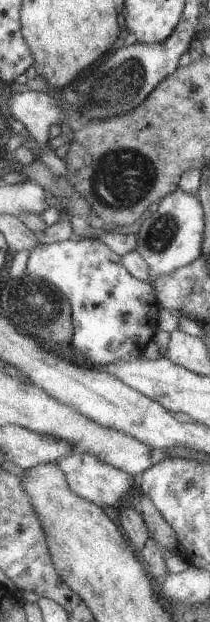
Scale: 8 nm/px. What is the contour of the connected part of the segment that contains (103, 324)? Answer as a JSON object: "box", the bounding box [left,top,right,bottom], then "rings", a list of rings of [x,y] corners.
{"box":[25,238,160,366],"rings":[[[78,238],[53,244],[38,244],[28,252],[25,271],[47,279],[56,286],[71,307],[73,334],[70,347],[82,353],[89,365],[105,366],[117,361],[133,361],[142,356],[146,343],[157,329],[157,313],[160,310],[151,283],[132,277],[122,265],[121,255],[114,253],[98,238]]]}

